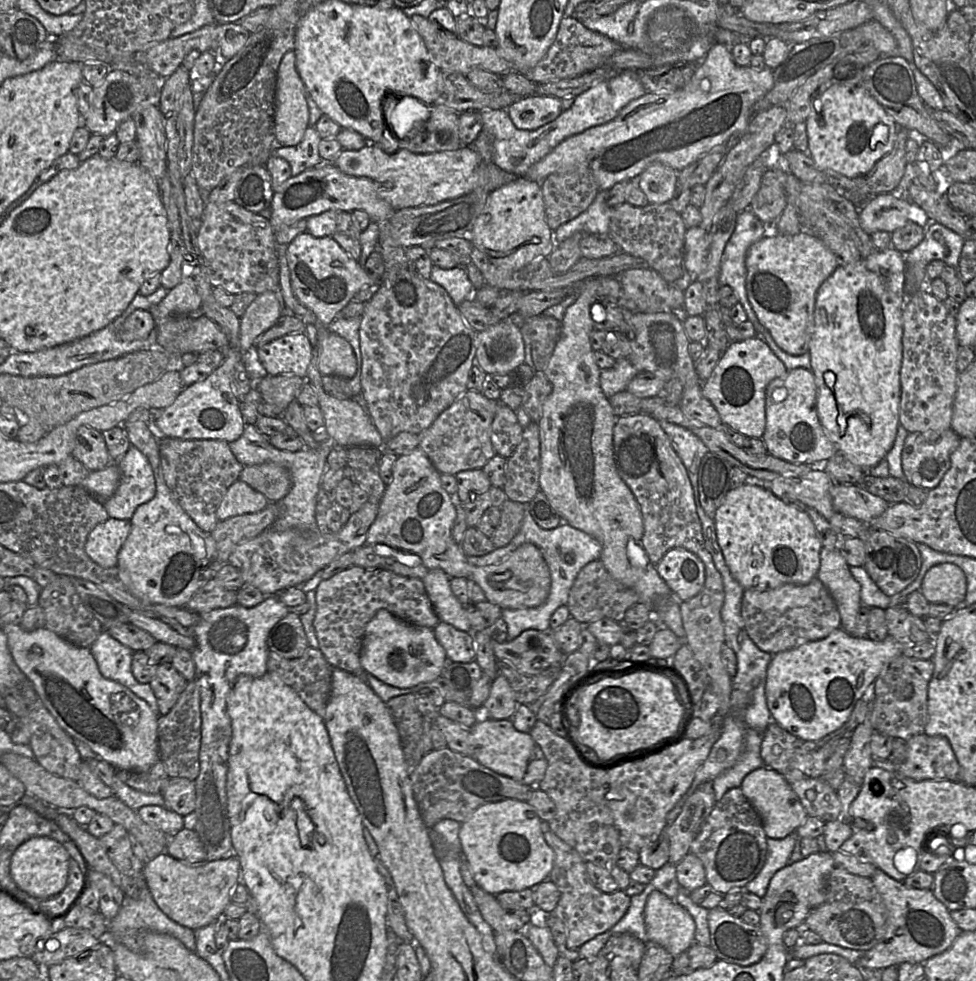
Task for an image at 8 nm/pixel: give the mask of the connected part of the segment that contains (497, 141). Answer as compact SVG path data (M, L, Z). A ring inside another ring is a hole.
M624 70L576 96L571 108L562 111L554 121L536 130L518 129L506 109L481 110L482 130L492 136L493 162L503 170L523 177L533 164L544 158L563 140L613 120L630 101L640 98L646 92L639 80L638 71Z

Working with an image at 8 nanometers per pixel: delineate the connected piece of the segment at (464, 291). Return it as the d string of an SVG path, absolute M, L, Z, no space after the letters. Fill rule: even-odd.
M433 265L430 280L442 286L456 306L465 300L474 300L476 288L469 280L465 267L456 266L451 269L441 269Z

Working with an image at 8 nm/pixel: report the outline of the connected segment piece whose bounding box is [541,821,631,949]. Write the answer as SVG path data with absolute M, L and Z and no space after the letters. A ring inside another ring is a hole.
M541 822L541 829L546 843L554 852L554 862L549 874L560 892L560 899L551 915L554 914L567 930L566 946L569 949L579 949L584 943L597 935L610 931L626 914L631 897L624 890L604 893L590 881L586 872L586 862L578 852L554 834L548 822Z

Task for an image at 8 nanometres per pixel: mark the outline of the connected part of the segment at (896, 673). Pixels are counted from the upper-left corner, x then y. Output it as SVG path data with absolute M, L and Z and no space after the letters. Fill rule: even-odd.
M907 652L894 658L881 672L875 681L875 699L871 704L869 719L873 729L893 738L909 740L911 737L924 733L928 719L928 683L933 674L933 661L915 659ZM905 684L913 686L913 694L909 699L900 696L900 687Z

